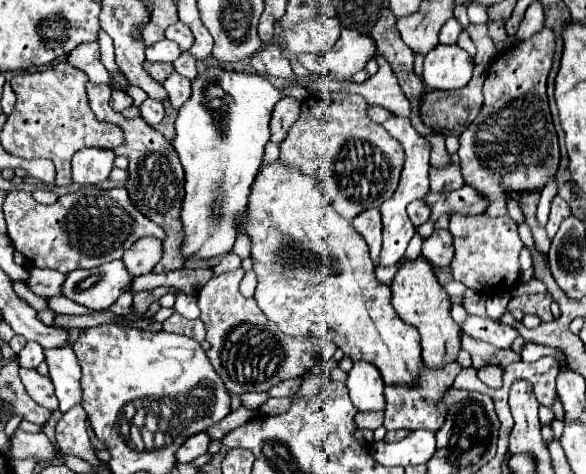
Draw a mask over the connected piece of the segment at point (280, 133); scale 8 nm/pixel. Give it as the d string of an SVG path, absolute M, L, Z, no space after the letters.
M281 97L273 109L271 115L271 143L281 143L281 139L285 139L285 131L289 131L291 123L297 119L299 115L299 101L293 97Z

